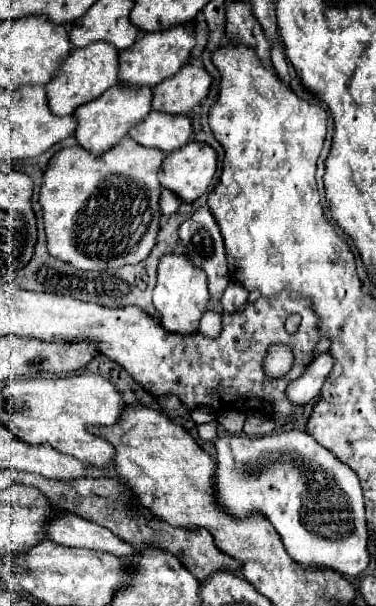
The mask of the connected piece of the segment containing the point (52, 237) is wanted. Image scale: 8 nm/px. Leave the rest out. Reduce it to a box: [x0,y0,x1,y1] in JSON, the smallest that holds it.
[40,137,164,269]

